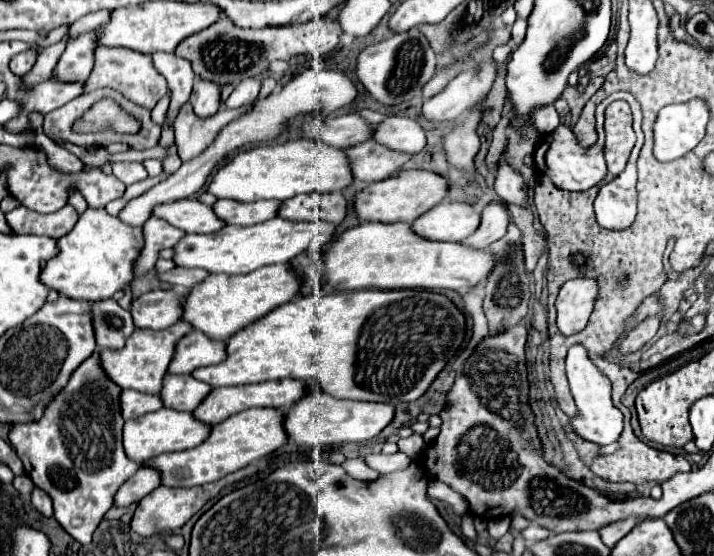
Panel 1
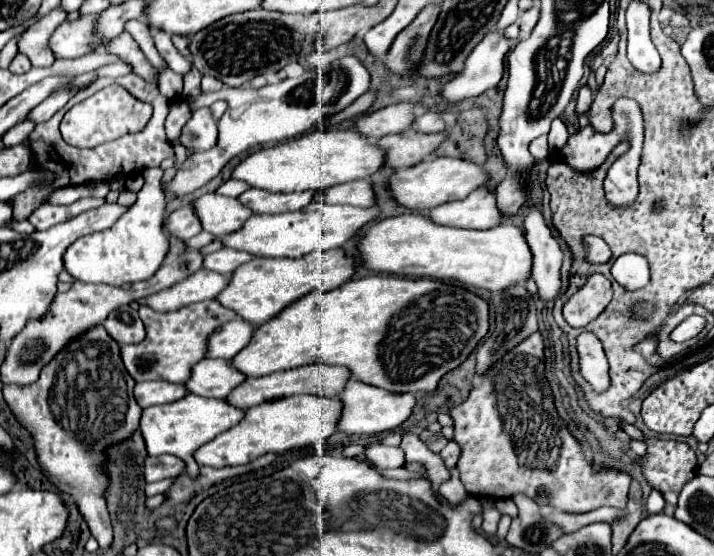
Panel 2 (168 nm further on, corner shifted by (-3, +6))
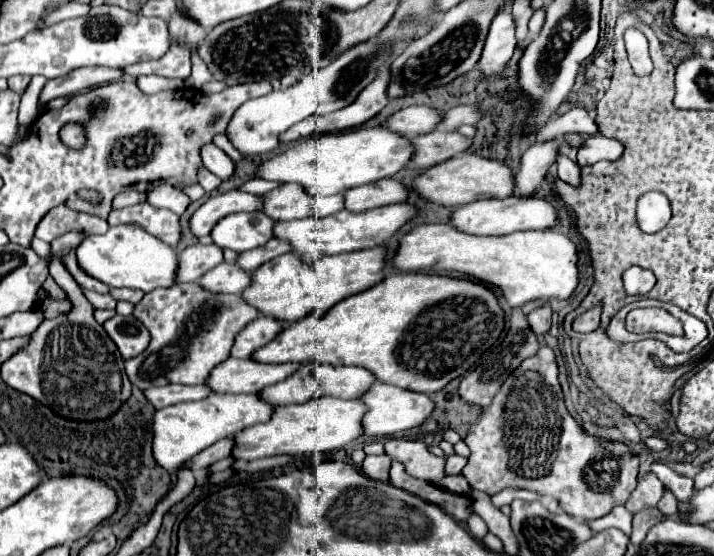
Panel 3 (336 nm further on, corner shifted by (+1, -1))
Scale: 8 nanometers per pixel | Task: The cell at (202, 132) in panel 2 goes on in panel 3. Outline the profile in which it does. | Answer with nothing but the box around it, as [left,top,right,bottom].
[201,144,235,180]

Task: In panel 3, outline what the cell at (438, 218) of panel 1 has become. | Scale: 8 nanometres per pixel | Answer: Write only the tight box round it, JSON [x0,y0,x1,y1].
[451,196,559,236]

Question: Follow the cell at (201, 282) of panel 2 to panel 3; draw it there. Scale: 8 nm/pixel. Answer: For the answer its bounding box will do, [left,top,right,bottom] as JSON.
[199,262,251,294]

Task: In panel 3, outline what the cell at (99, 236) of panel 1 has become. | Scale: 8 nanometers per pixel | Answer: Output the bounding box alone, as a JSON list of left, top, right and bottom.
[77,224,179,292]

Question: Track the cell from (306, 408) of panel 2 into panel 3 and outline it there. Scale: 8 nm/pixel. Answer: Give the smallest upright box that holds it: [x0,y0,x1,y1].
[233,396,365,462]

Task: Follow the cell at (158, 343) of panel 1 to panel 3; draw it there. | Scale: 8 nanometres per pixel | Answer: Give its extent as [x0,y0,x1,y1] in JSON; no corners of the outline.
[125,282,259,390]

